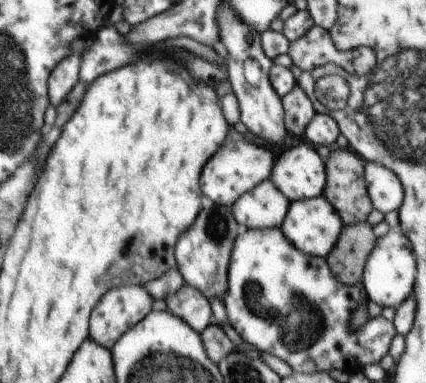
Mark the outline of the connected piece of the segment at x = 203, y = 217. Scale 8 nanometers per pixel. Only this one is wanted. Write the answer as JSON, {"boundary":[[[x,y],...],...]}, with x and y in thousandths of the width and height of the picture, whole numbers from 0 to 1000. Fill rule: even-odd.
{"boundary":[[[502,530],[488,548],[474,543],[451,590],[423,614],[411,637],[413,700],[434,742],[465,755],[488,783],[514,778],[521,786],[533,765],[542,658],[566,598],[542,540]]]}

